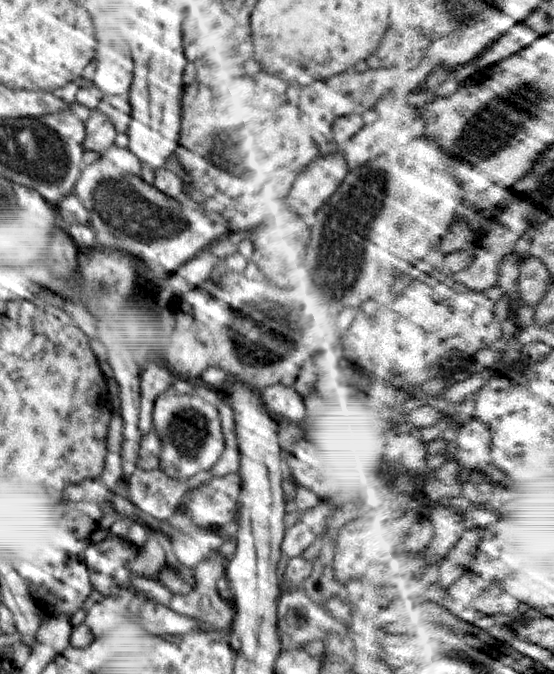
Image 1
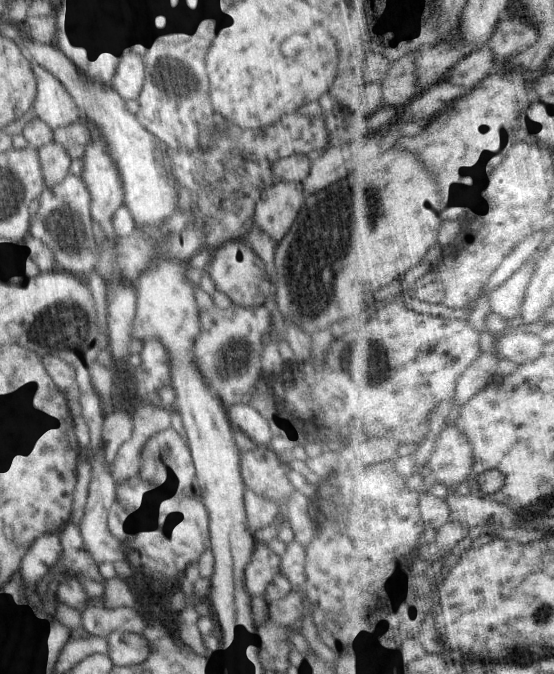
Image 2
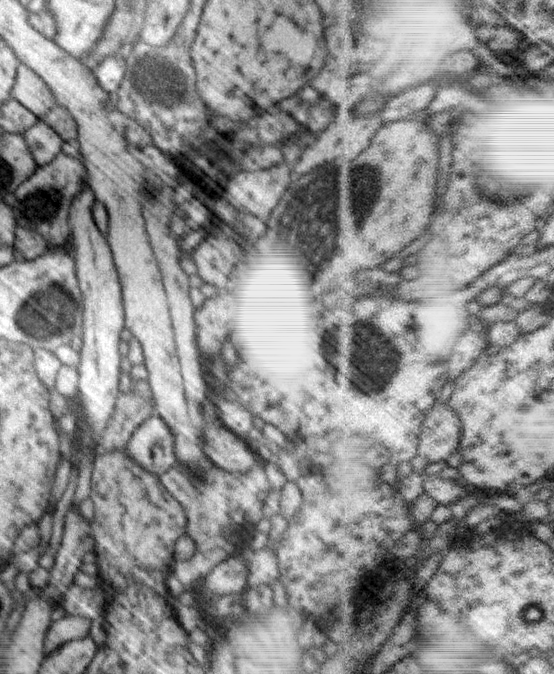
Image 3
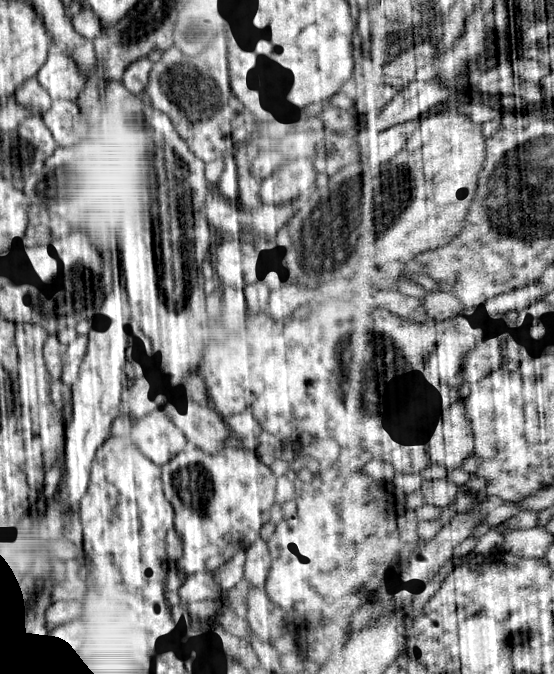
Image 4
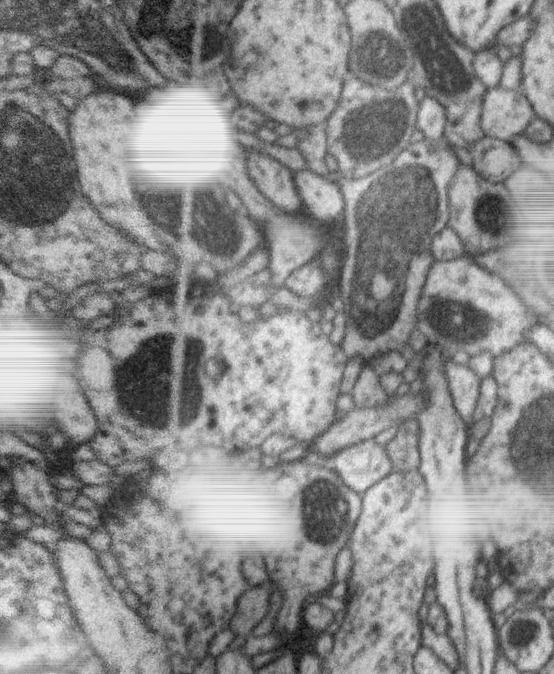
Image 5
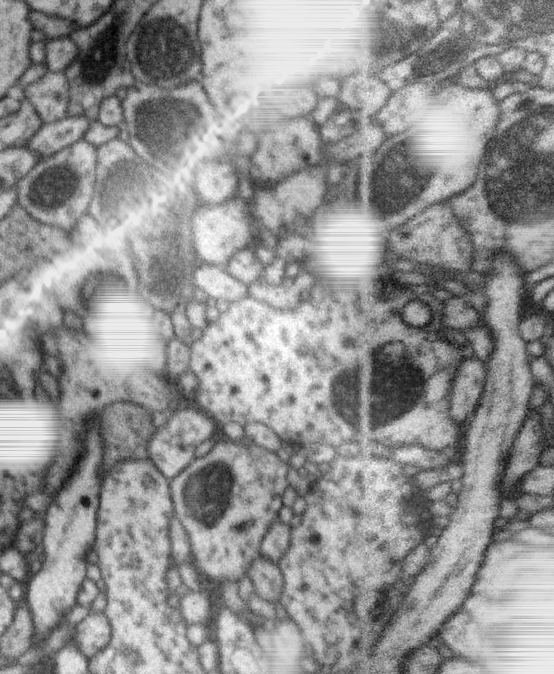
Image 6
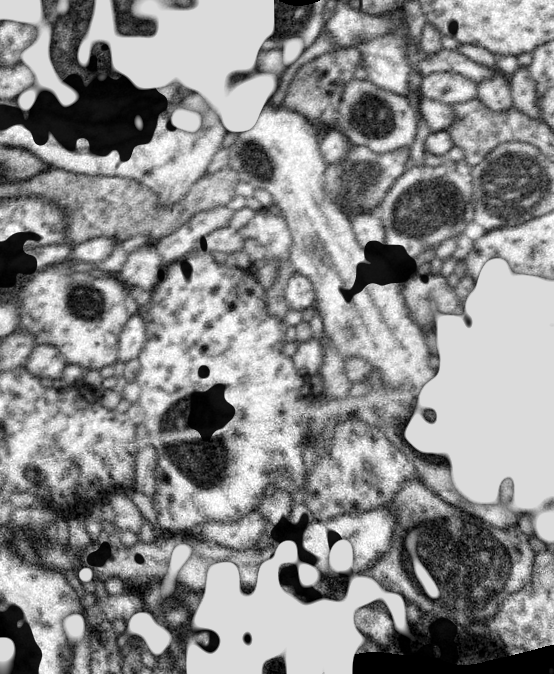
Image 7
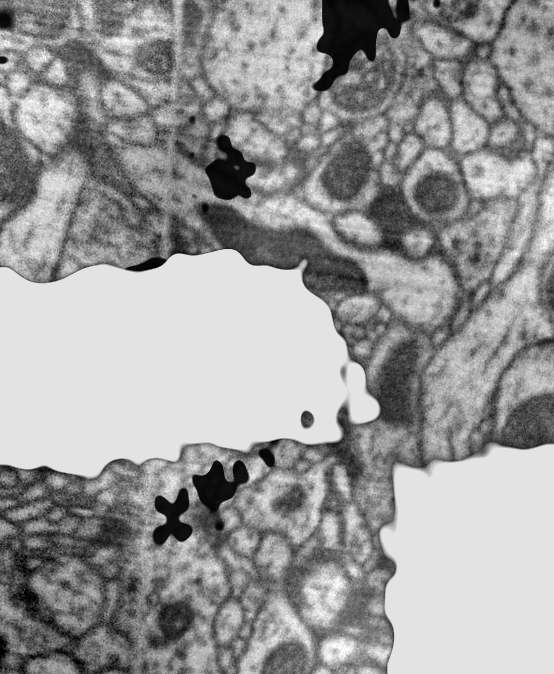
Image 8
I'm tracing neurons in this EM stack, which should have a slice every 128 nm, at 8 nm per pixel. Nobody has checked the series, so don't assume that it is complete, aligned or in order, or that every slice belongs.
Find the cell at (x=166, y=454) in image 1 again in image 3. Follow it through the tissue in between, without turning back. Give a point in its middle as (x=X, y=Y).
(x=153, y=447)

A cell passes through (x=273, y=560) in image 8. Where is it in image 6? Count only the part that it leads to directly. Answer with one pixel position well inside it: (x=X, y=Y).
(x=268, y=581)

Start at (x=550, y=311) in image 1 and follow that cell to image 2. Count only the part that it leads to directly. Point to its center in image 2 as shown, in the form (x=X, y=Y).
(x=552, y=275)

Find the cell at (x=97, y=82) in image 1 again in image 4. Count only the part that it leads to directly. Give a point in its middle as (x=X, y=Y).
(x=61, y=78)

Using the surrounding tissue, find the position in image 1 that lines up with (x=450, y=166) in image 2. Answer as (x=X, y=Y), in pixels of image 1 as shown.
(x=490, y=138)

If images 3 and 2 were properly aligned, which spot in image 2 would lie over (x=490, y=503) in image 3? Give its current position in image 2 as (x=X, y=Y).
(x=503, y=513)

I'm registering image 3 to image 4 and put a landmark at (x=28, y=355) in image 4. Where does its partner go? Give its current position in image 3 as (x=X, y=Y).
(x=16, y=368)

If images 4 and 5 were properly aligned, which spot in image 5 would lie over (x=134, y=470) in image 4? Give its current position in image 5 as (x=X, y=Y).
(x=384, y=499)

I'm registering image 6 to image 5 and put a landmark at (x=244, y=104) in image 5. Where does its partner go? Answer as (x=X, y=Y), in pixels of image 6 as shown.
(x=312, y=89)

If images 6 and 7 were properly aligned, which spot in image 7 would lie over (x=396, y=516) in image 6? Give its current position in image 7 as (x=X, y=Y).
(x=82, y=484)

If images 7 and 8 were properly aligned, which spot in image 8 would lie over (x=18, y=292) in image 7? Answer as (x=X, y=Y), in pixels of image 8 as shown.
(x=311, y=573)

